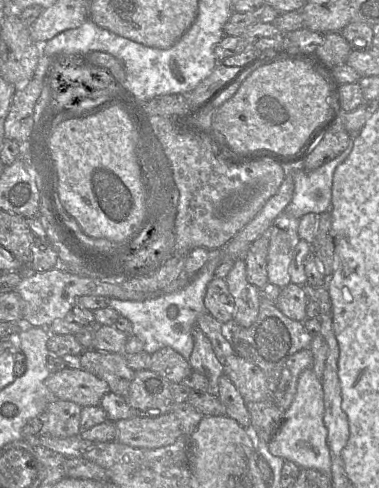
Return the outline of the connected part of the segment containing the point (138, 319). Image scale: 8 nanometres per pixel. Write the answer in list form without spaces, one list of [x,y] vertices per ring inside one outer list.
[[[210,251],[208,262],[198,273],[190,277],[184,287],[176,291],[156,294],[142,301],[110,298],[109,307],[131,322],[132,335],[143,342],[143,351],[152,355],[161,348],[170,347],[189,360],[194,345],[192,330],[197,326],[198,317],[208,313],[204,305],[206,288],[208,283],[215,278],[215,270],[221,262],[220,251]]]

